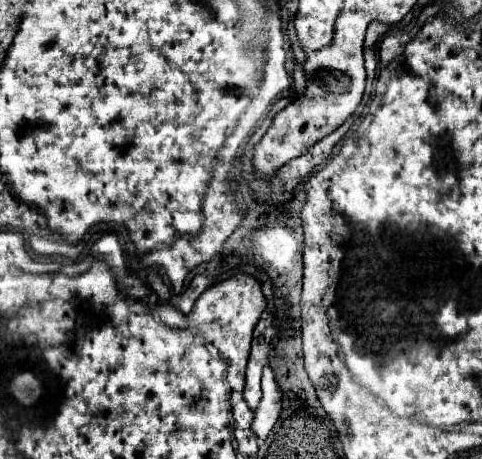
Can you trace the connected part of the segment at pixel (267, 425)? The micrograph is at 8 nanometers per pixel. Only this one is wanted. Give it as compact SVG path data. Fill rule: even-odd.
M265 366L263 370L261 388L263 388L263 398L261 398L259 408L255 410L255 420L251 428L259 438L265 440L271 434L271 428L275 426L281 414L281 390L275 382L275 374L271 366Z

